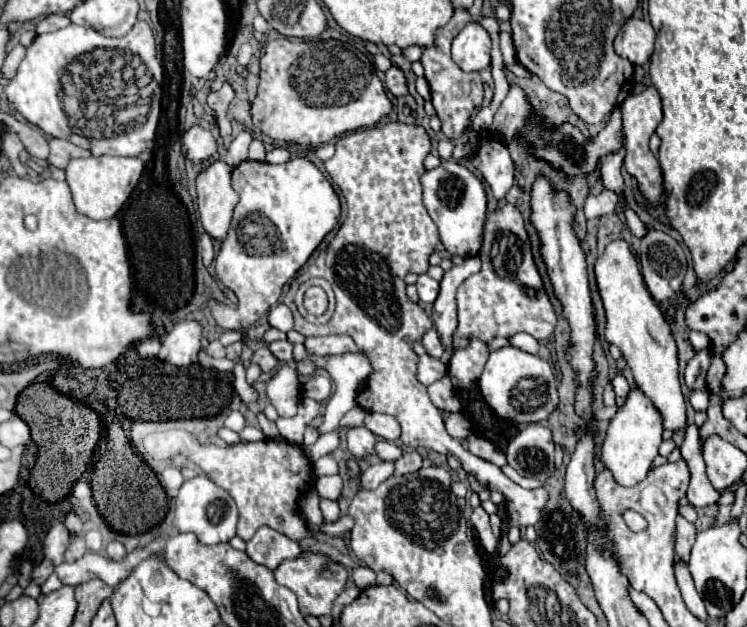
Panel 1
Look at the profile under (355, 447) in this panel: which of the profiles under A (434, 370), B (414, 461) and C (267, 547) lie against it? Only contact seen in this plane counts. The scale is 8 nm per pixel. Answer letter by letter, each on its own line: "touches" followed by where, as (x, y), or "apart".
A: apart
B: apart
C: apart

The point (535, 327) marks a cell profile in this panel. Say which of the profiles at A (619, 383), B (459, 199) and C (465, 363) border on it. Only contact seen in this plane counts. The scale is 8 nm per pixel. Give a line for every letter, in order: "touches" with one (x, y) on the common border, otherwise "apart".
A: apart
B: touches (481, 234)
C: touches (465, 347)

